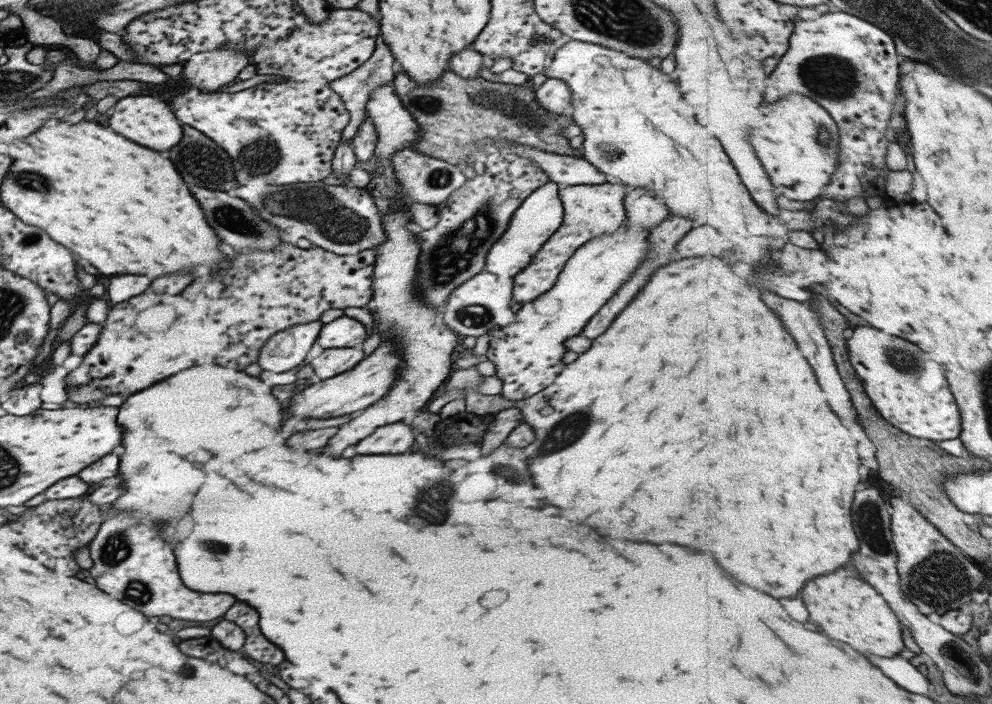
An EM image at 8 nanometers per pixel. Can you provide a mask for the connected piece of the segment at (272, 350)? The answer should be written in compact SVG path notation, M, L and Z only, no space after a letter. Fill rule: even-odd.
M300 323L271 336L260 349L257 362L263 371L285 373L296 368L310 352L323 323Z

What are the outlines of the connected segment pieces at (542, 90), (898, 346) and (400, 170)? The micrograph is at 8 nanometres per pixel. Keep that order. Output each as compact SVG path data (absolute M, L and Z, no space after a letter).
M548 78L535 91L535 100L551 114L565 114L571 108L571 92L563 80Z
M862 326L852 338L852 362L860 370L860 378L868 382L868 392L876 398L878 410L894 426L900 426L912 436L938 442L963 436L962 412L948 388L944 366L933 361L932 356L914 342Z
M411 149L400 150L400 152L394 153L391 158L399 186L406 193L406 197L414 203L438 206L447 202L448 198L452 198L454 190L461 188L468 177L468 172L459 165Z

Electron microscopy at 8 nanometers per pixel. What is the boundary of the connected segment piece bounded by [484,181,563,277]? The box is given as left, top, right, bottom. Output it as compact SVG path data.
M549 181L535 190L512 215L507 231L496 241L486 256L486 270L494 275L515 277L528 267L542 245L556 232L563 221L563 205L559 198L562 187Z

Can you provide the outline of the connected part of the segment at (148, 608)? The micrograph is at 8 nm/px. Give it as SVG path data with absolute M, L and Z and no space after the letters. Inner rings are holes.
M119 512L100 525L89 553L93 566L88 572L100 590L122 600L146 616L170 616L178 620L210 622L228 612L234 604L228 594L196 594L182 586L178 565L168 542L162 540L161 524L144 524L131 512Z

